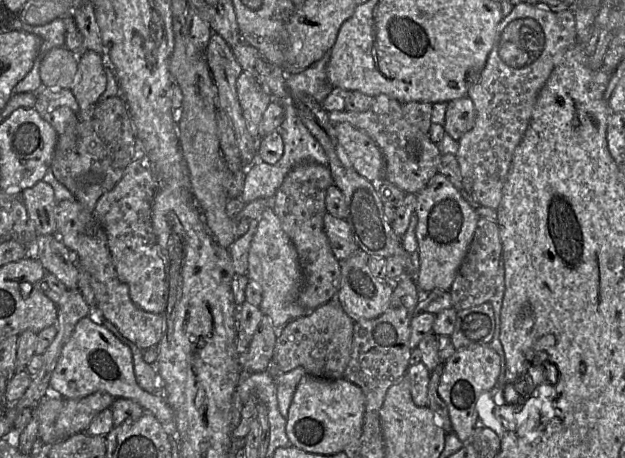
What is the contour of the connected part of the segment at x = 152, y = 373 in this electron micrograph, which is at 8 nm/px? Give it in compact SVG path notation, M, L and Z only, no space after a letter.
M104 319L101 325L109 330L117 339L119 339L119 341L131 350L133 358L133 371L135 381L138 386L150 394L163 397L162 380L157 372L157 360L152 364L146 363L143 359L143 349L140 349L125 338L108 320Z

